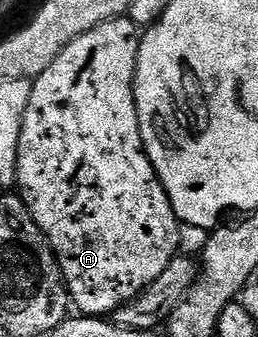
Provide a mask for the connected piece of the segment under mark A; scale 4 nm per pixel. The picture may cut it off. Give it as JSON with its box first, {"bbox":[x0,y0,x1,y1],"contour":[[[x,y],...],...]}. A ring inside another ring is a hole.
{"bbox":[16,18,180,318],"contour":[[[121,18],[100,24],[94,30],[82,34],[77,40],[72,40],[54,58],[49,68],[36,77],[32,84],[30,102],[26,106],[26,114],[20,131],[20,145],[18,146],[18,170],[16,182],[19,195],[24,197],[24,202],[31,219],[35,220],[40,231],[44,233],[56,261],[60,263],[60,273],[64,275],[64,284],[68,288],[68,294],[73,305],[81,308],[83,315],[88,318],[104,318],[109,314],[115,314],[124,304],[130,303],[132,297],[139,296],[144,289],[156,281],[158,274],[170,266],[170,262],[178,255],[180,246],[180,225],[176,212],[172,209],[170,198],[150,162],[150,158],[144,153],[144,143],[140,133],[138,122],[138,110],[136,109],[136,95],[132,89],[136,85],[136,59],[140,49],[141,33],[136,32],[138,24],[135,19]]]}

